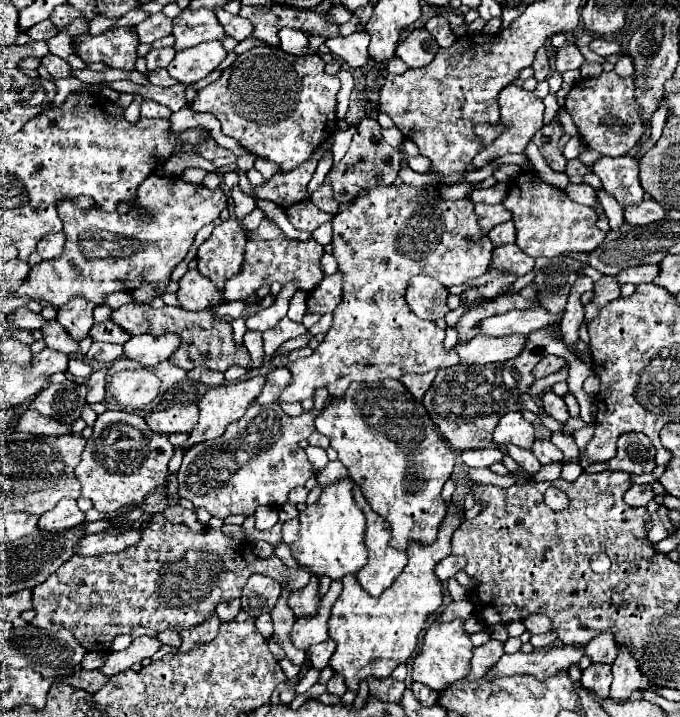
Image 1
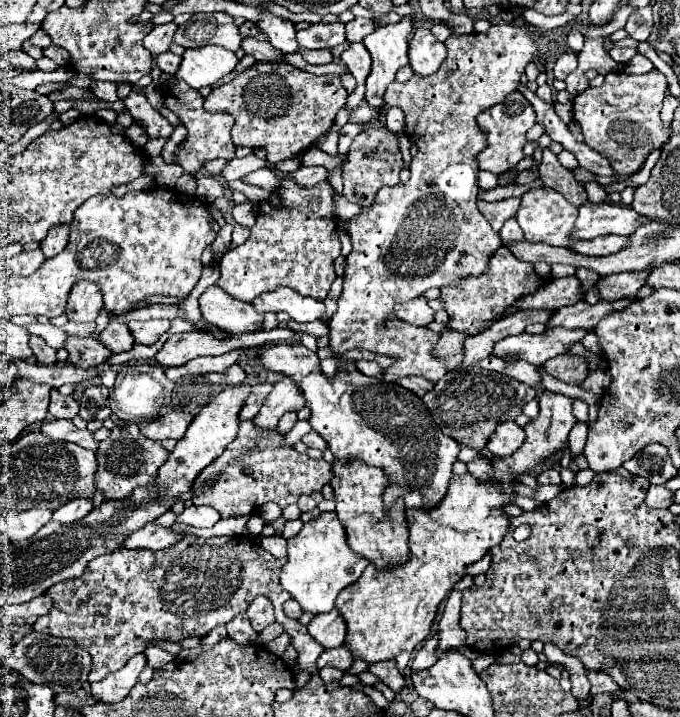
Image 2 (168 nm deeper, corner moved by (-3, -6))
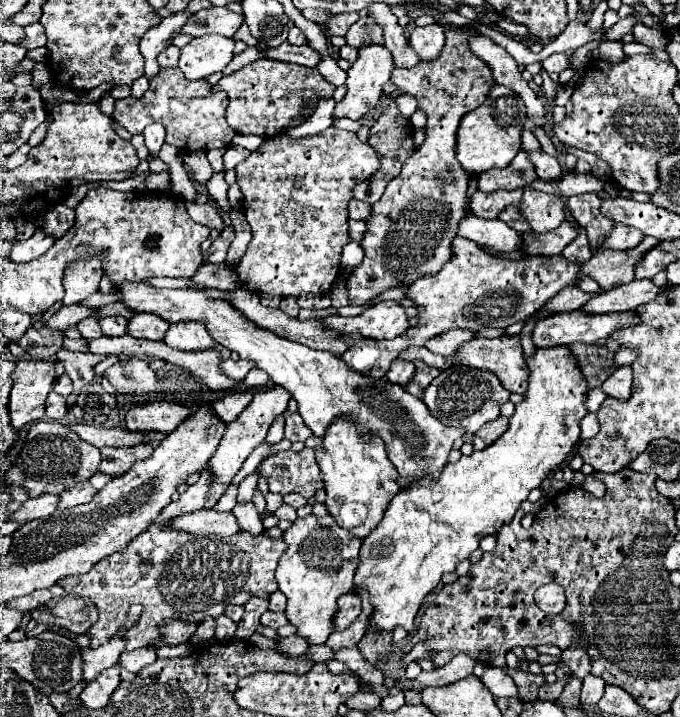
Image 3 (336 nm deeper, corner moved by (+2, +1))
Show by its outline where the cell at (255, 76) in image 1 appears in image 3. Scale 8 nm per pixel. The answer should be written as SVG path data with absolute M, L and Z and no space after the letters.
M259 59L255 63L245 65L243 69L221 77L217 85L213 85L213 91L225 91L229 95L229 107L225 113L225 119L229 127L235 133L243 135L259 135L263 139L271 139L273 135L281 135L293 121L305 121L303 111L305 109L317 109L317 103L321 99L331 99L335 85L329 83L317 69L311 67L301 67L295 63L283 63L283 61L271 61L271 59Z

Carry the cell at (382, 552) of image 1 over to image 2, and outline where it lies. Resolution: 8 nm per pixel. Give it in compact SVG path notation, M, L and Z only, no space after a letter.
M350 458L348 462L334 460L332 464L332 480L336 498L336 514L342 522L348 546L370 560L376 568L392 568L400 566L408 558L408 522L404 516L404 502L398 498L390 508L384 506L382 494L388 486L386 472L378 466L368 466L358 458Z

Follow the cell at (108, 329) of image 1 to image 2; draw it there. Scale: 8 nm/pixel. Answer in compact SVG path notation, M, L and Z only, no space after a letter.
M108 322L108 326L100 332L100 340L114 352L126 352L134 346L134 338L128 326L122 322Z

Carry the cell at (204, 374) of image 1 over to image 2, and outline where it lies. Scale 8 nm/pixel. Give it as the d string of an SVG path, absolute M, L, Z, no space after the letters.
M234 364L234 366L226 368L224 372L214 374L214 376L208 376L208 378L210 380L216 380L220 386L236 386L236 384L242 384L244 382L246 374L244 374L244 370L238 364Z

